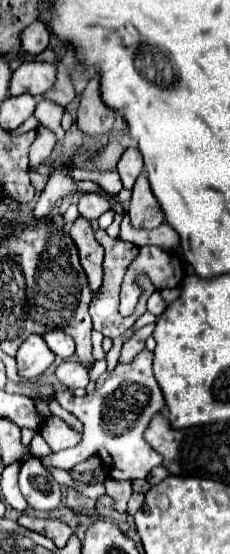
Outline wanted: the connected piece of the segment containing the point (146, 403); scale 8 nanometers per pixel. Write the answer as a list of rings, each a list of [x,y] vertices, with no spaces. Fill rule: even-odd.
[[[143,350],[135,356],[131,364],[117,366],[111,374],[103,374],[97,380],[97,388],[81,398],[73,396],[69,390],[59,390],[55,394],[57,402],[77,416],[85,430],[83,430],[81,442],[77,447],[67,448],[59,454],[51,454],[45,458],[45,464],[71,470],[76,464],[97,454],[103,462],[103,468],[109,478],[113,480],[137,480],[147,478],[147,474],[163,462],[163,458],[143,440],[143,432],[147,430],[151,418],[159,414],[165,408],[163,392],[153,376],[153,352]]]

